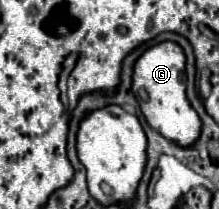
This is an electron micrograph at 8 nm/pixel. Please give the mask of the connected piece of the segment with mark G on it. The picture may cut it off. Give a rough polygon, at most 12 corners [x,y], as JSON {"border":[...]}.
{"border":[[176,42],[148,48],[134,66],[146,122],[192,148],[202,120],[186,96]]}

